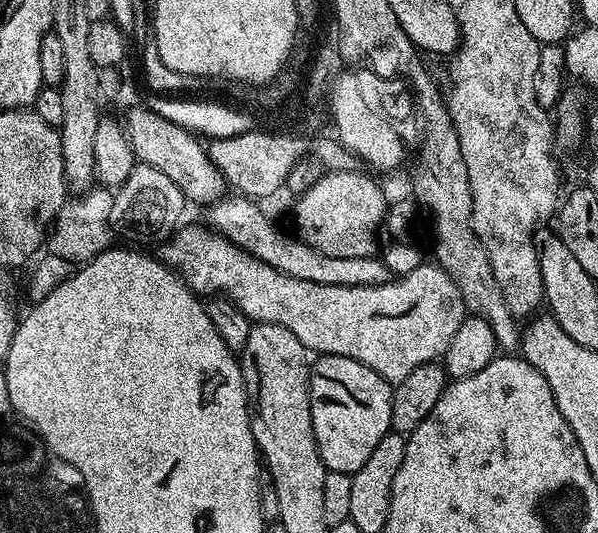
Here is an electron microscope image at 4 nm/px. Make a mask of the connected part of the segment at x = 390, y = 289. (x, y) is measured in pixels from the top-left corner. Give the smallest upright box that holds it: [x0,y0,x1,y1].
[159,224,467,383]

